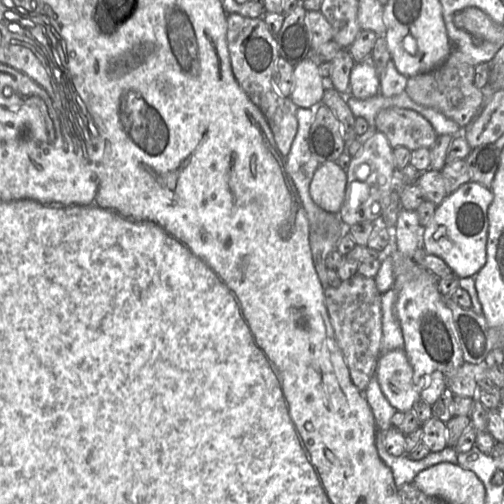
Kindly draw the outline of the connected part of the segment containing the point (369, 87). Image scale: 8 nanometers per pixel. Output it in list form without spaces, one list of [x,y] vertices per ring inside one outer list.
[[[372,55],[355,64],[350,75],[350,96],[366,100],[380,92],[380,76]]]

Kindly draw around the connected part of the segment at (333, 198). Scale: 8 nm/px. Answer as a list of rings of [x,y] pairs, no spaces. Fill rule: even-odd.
[[[338,162],[322,163],[315,171],[310,184],[314,203],[330,213],[338,213],[342,207],[347,186],[347,170]]]

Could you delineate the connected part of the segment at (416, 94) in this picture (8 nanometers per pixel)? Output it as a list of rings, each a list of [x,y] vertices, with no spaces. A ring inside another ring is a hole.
[[[452,51],[441,66],[429,72],[409,77],[405,90],[417,104],[435,109],[455,121],[462,128],[462,135],[479,112],[485,94],[484,89],[479,89],[475,85],[475,67],[468,55]]]

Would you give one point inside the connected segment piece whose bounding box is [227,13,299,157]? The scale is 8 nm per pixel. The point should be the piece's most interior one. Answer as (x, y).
(253, 49)

